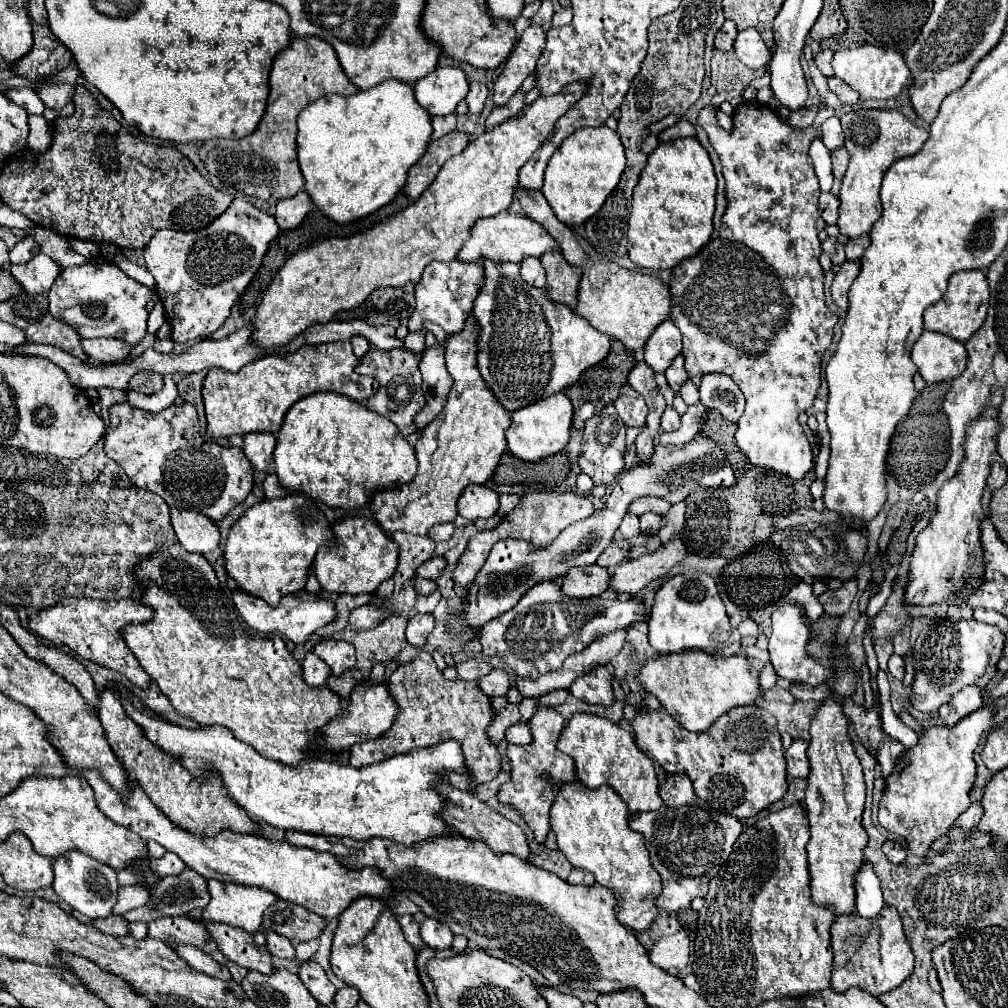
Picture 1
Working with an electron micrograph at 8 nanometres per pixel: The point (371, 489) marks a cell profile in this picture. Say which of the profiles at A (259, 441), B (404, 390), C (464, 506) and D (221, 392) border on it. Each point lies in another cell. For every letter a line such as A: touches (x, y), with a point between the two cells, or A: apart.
A: touches (273, 451)
B: touches (388, 419)
C: apart
D: touches (315, 393)

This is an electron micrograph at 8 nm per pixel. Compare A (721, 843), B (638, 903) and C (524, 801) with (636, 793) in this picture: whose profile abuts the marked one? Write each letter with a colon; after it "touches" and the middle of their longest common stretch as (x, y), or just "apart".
A: touches (651, 810)
B: touches (610, 787)
C: touches (566, 753)

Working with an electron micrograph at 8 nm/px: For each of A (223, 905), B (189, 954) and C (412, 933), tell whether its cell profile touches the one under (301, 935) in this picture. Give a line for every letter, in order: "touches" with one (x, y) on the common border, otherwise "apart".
A: touches (264, 912)
B: apart
C: apart

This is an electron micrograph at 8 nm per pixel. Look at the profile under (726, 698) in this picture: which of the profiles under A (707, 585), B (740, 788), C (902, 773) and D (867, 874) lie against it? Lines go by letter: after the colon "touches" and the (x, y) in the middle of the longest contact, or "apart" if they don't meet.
A: touches (687, 650)
B: touches (711, 725)
C: apart
D: apart

